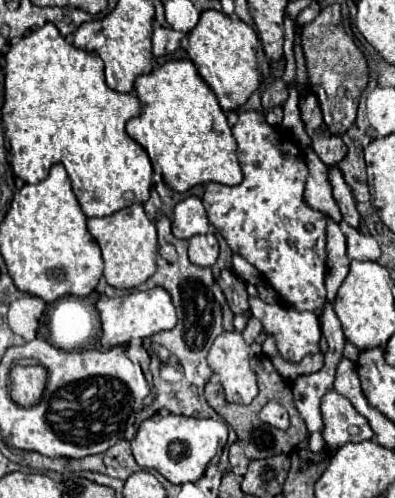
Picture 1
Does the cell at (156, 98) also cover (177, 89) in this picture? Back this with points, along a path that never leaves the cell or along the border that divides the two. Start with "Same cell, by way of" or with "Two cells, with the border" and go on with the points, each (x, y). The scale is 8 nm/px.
Same cell, by way of (167, 96)

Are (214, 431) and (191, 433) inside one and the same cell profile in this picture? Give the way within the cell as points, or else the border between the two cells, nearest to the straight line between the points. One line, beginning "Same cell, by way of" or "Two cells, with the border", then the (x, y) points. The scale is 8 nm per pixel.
Same cell, by way of (203, 431)

